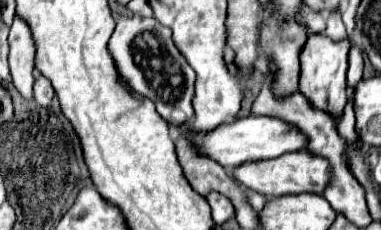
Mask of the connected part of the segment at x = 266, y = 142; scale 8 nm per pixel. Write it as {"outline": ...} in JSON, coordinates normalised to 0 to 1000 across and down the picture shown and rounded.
{"outline":[[[648,504],[612,522],[606,539],[585,539],[543,583],[501,583],[501,609],[528,643],[533,670],[570,696],[596,748],[617,739],[627,713],[643,704],[680,704],[680,696],[711,696],[722,678],[753,670],[753,661],[785,661],[806,643],[806,591],[785,574],[769,539],[753,539],[732,513],[706,504]]]}

